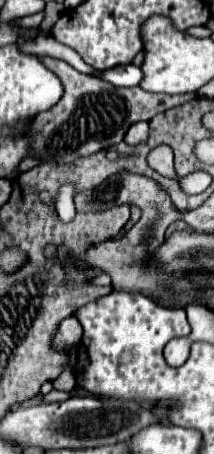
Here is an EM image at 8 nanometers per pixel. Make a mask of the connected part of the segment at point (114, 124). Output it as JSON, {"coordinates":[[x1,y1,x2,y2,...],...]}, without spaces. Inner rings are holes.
{"coordinates":[[39,57,41,63,55,71,57,77,63,81,65,95,59,99,53,109,39,113,35,117,29,135,33,139,33,153,53,163,73,163,79,157,97,153,99,149,109,149,123,141,127,129,137,121,151,121,157,113,163,113,171,107,183,105,191,99,195,99,195,93,183,93,183,95,163,95,163,93,149,93,139,87,127,89,127,87,115,87,107,85,105,81,99,81,93,75,83,75,75,71,65,61,53,59,53,57]]}

